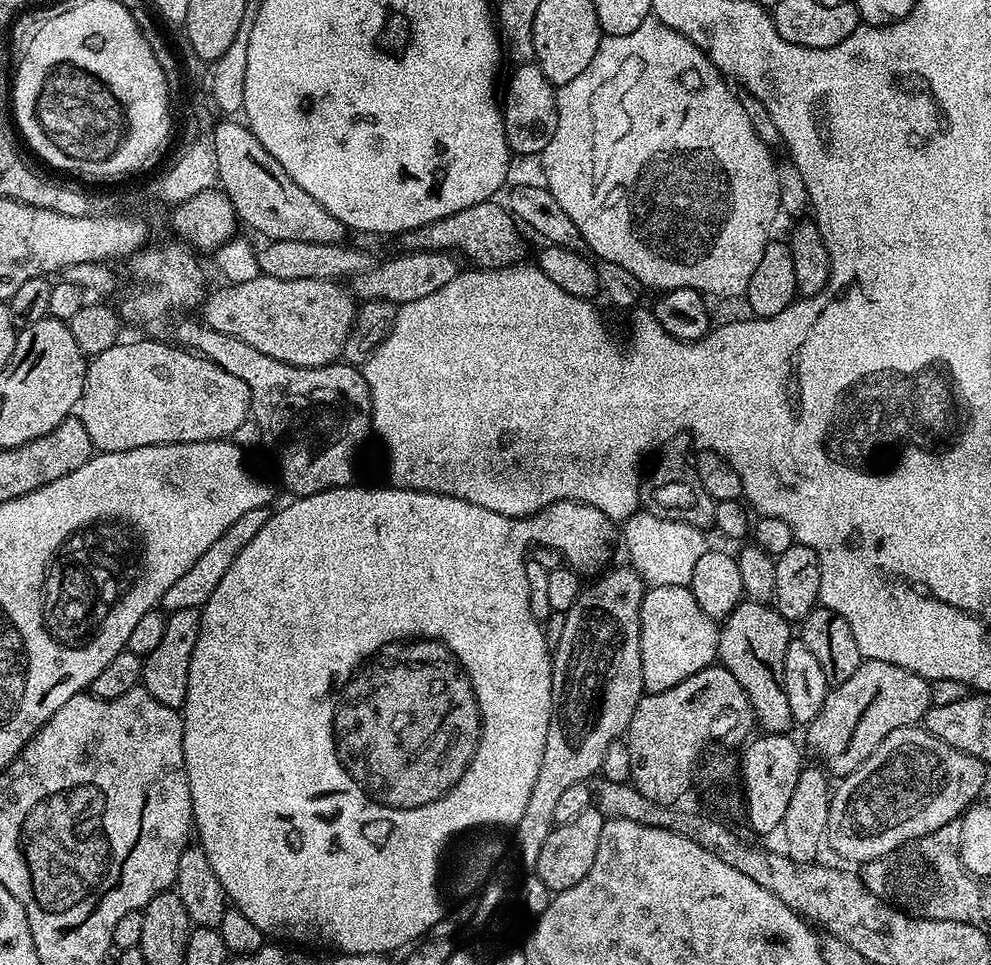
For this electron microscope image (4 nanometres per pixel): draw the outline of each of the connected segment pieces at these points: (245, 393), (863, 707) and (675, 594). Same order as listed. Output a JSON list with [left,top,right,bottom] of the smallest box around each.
[[78,340,252,452],[807,659,932,777],[640,587,720,692]]

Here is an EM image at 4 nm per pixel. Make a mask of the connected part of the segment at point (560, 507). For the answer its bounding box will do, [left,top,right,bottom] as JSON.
[506,500,618,578]

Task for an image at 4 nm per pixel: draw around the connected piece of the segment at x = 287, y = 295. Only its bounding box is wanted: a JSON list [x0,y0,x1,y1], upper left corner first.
[202,274,358,368]

